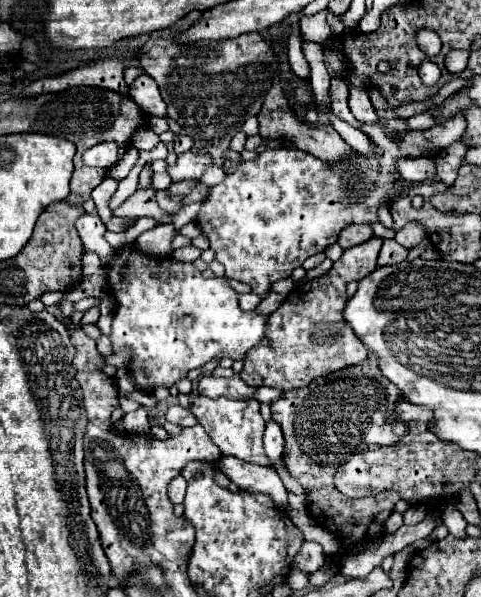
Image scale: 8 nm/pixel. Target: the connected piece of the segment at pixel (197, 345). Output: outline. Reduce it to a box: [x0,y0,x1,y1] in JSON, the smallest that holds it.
[107,244,267,390]

